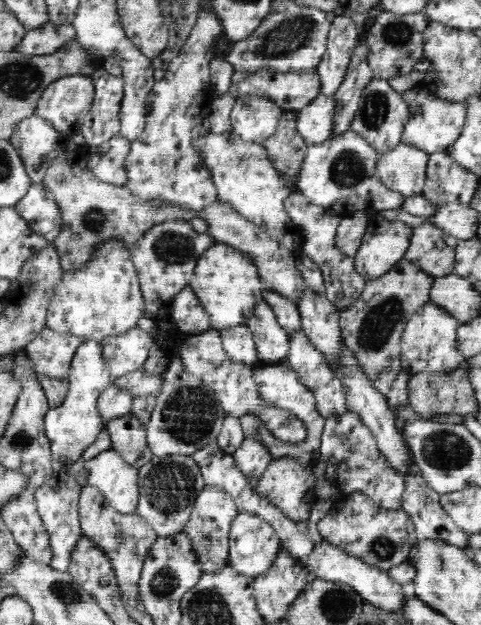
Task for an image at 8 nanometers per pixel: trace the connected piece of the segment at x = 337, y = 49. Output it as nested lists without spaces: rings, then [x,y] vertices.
[[[337,16],[332,23],[327,49],[314,70],[320,82],[318,95],[334,97],[344,83],[360,34],[351,17]]]

